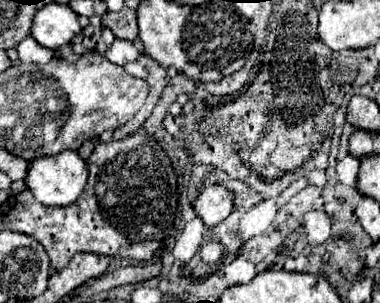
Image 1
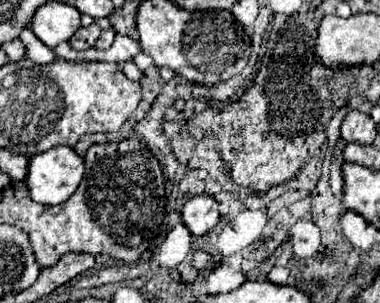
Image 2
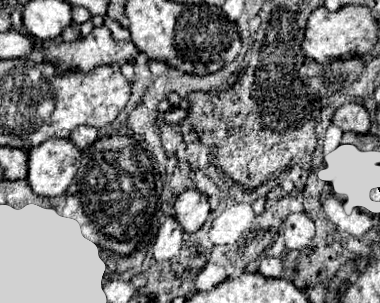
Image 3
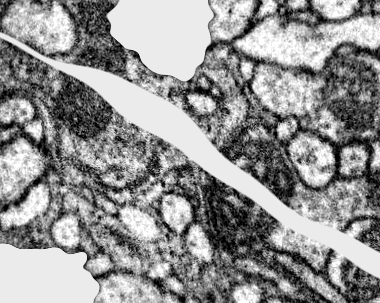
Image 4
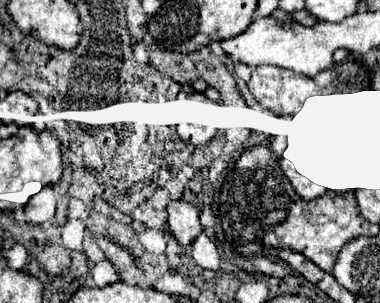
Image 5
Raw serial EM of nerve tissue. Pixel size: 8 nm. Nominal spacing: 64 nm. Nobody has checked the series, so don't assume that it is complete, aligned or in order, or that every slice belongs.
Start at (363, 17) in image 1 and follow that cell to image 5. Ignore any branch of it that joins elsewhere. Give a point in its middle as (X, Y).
(45, 13)

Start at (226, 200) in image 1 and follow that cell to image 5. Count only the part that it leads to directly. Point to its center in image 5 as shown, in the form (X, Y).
(183, 219)

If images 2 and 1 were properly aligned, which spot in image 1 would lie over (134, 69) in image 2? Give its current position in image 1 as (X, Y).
(134, 67)

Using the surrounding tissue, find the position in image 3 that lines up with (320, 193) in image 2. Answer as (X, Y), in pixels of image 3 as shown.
(315, 185)

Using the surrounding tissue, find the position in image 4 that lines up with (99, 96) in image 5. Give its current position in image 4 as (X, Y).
(94, 111)

